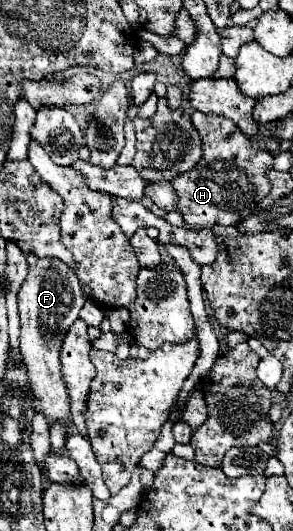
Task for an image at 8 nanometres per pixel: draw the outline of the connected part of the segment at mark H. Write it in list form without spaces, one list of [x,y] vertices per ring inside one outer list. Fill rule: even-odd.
[[[194,110],[192,124],[202,136],[204,156],[194,170],[188,170],[172,180],[172,186],[178,192],[178,210],[188,228],[238,224],[242,218],[246,218],[246,214],[254,214],[258,202],[270,194],[266,170],[272,170],[274,156],[266,156],[266,152],[258,150],[258,146],[226,118]]]

